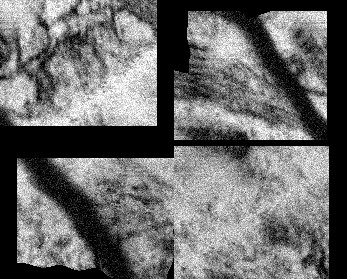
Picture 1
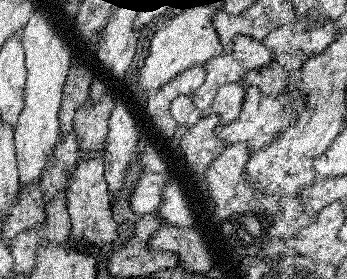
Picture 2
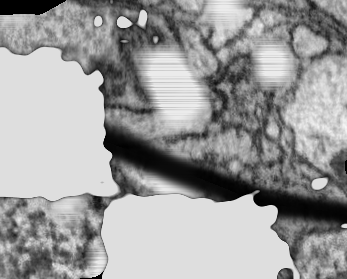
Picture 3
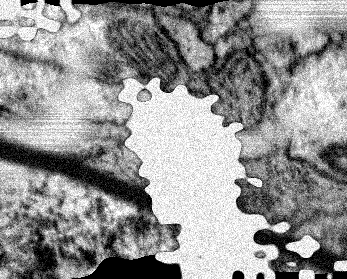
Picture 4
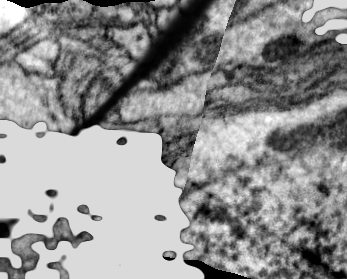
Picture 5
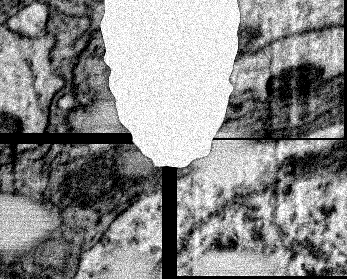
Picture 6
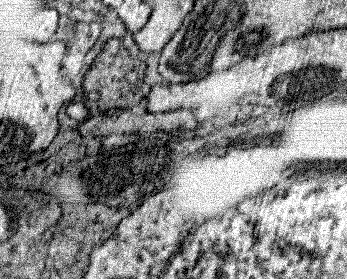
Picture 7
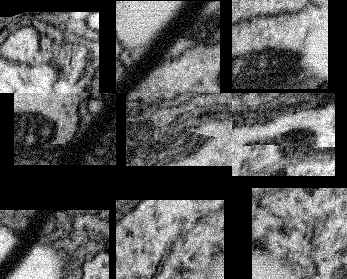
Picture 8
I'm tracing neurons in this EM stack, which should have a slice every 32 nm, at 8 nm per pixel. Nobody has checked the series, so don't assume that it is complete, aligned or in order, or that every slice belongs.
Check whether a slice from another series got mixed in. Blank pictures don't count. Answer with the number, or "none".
2

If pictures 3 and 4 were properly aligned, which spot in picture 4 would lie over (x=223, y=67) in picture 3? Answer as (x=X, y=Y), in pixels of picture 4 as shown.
(x=223, y=62)

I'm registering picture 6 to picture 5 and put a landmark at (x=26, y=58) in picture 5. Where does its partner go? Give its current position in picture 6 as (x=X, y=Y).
(x=16, y=22)

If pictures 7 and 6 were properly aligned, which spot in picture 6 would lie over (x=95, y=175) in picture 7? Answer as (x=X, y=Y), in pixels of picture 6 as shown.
(x=83, y=179)

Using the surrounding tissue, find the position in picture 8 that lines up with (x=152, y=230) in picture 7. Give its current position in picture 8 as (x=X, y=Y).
(x=145, y=231)

